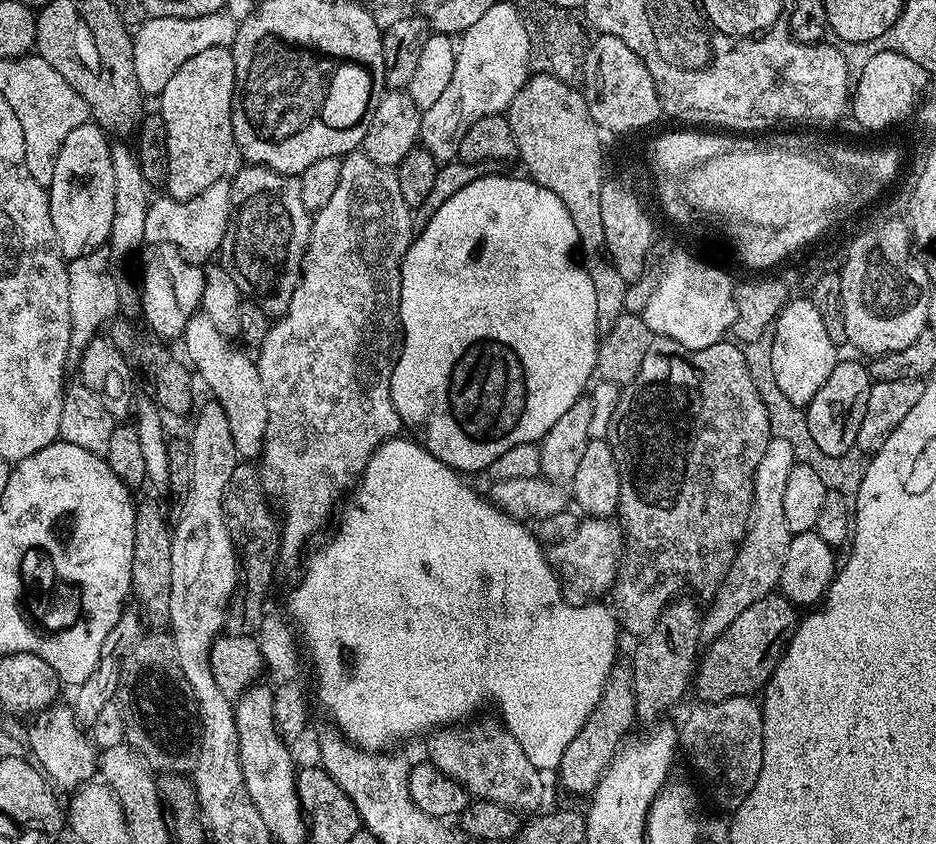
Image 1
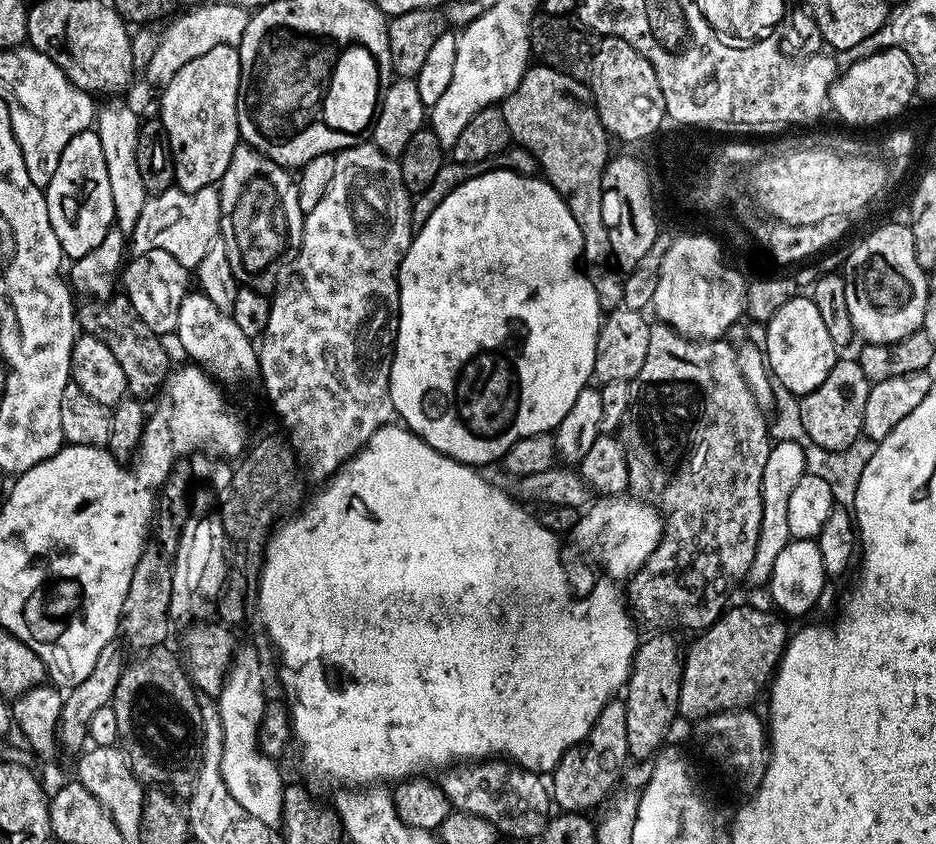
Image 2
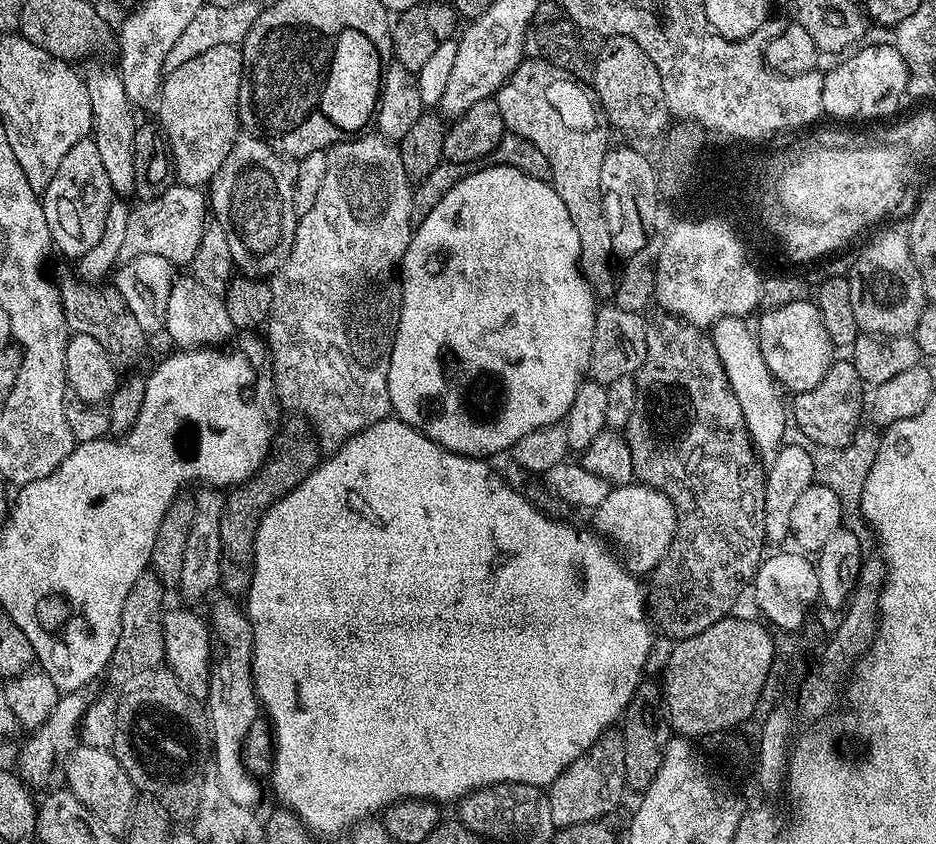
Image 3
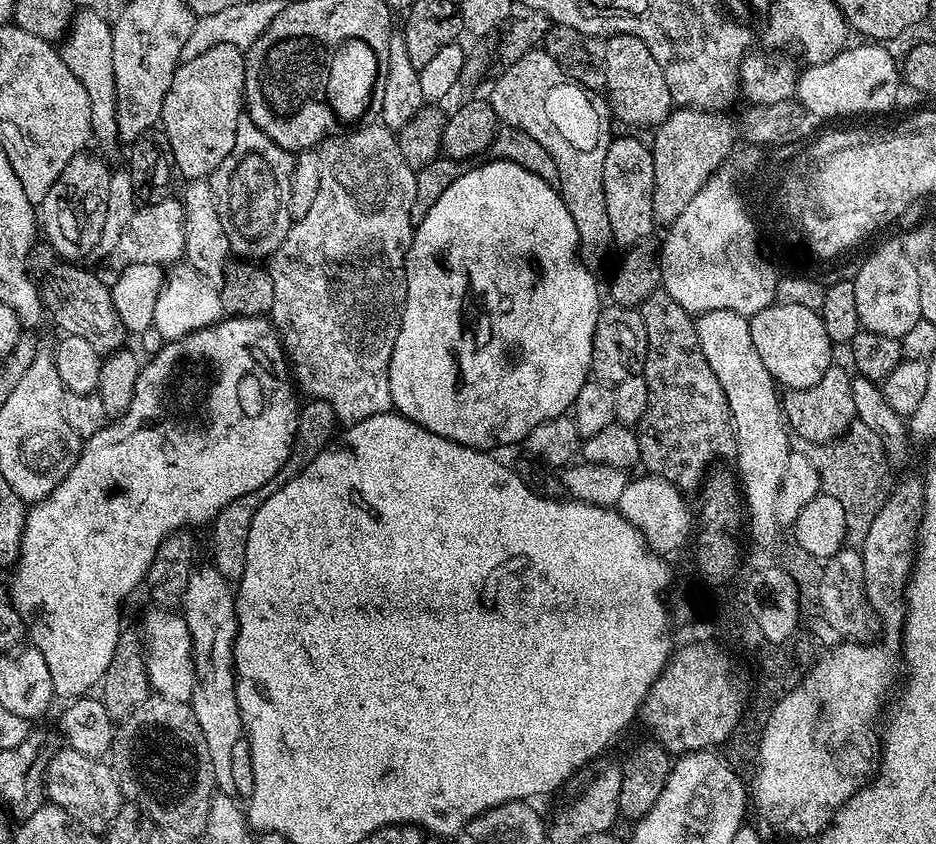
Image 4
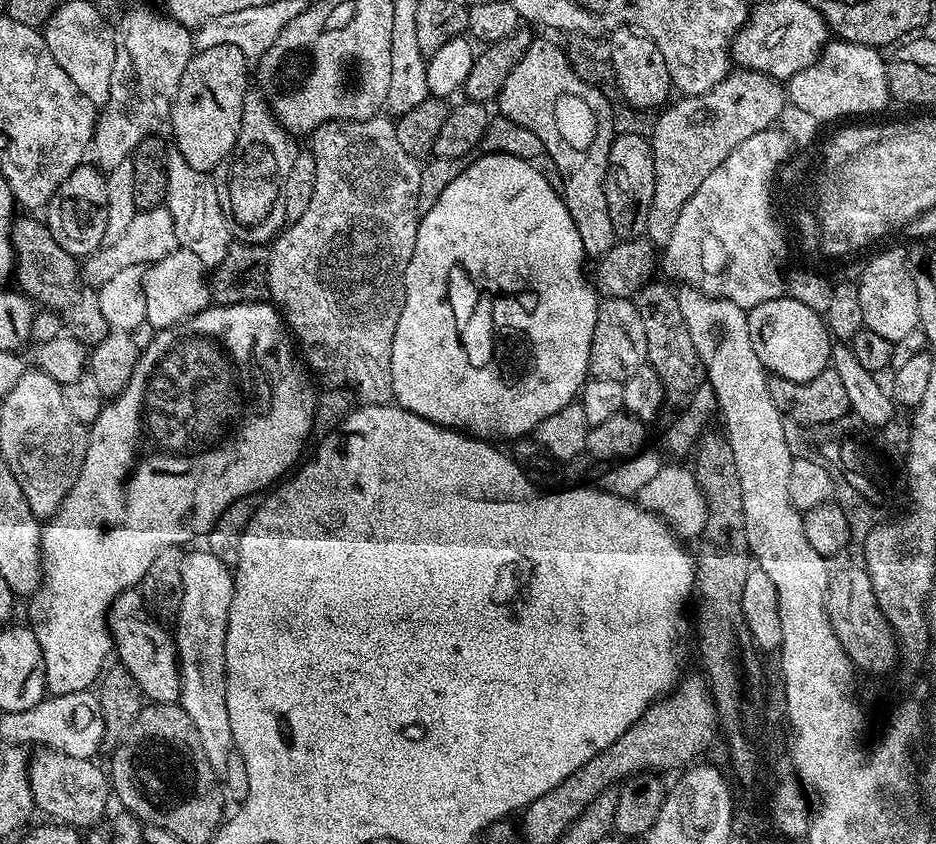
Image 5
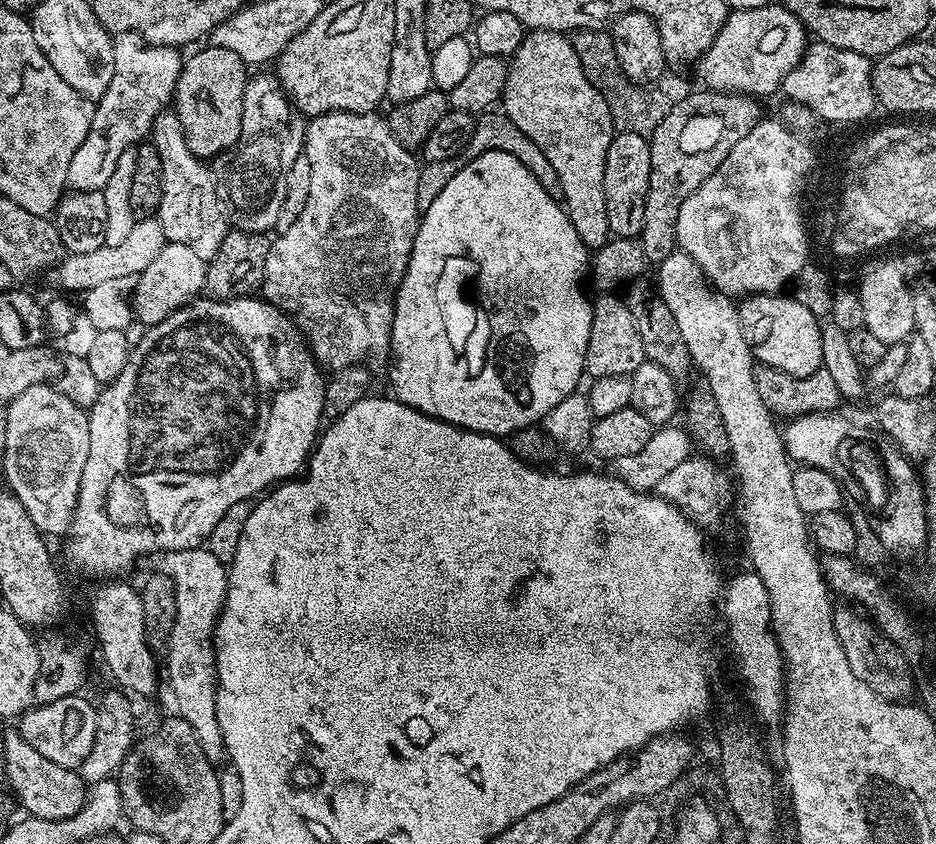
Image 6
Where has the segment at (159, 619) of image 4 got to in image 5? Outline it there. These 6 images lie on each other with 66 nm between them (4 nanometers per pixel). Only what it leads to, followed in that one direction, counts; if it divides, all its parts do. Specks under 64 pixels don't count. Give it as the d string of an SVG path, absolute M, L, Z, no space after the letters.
M137 589L118 596L108 611L108 631L119 663L133 676L141 695L158 704L174 704L180 698L180 671L175 637L152 620L153 615Z

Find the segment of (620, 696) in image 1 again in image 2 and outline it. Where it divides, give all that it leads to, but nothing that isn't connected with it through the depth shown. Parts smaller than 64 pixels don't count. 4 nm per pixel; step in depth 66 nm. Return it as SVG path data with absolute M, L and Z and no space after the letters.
M617 698L600 711L588 737L566 750L550 773L550 795L553 805L561 813L591 813L591 808L599 809L617 791L621 783L620 771L624 763L629 763L626 742L626 706Z

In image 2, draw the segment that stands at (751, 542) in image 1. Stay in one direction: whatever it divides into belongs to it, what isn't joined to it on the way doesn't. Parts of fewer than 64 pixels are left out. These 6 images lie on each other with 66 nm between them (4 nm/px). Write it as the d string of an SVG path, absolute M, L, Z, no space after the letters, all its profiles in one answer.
M776 440L770 450L770 458L766 458L766 470L762 470L762 530L758 534L758 546L754 550L754 562L750 562L746 580L750 585L767 585L770 574L774 570L774 561L787 546L790 539L790 525L786 522L786 509L790 503L790 493L794 486L806 474L804 467L804 451L798 442Z

